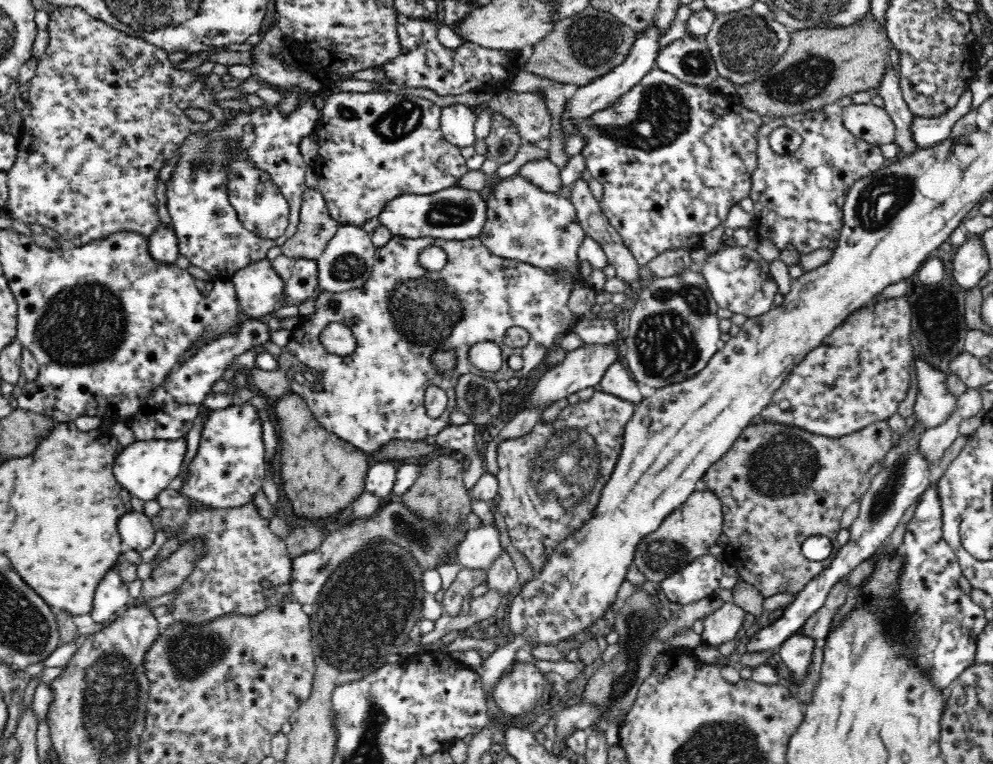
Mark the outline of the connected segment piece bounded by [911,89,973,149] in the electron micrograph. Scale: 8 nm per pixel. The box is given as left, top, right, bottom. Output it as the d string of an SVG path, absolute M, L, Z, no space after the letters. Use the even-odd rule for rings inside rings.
M967 89L960 96L956 106L950 108L945 114L936 117L916 117L911 131L918 148L934 148L934 146L942 144L944 140L948 140L950 138L951 128L956 125L958 120L964 118L972 110L972 102L972 92Z

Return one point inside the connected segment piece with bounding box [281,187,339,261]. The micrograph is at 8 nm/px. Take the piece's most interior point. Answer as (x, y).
(316, 227)

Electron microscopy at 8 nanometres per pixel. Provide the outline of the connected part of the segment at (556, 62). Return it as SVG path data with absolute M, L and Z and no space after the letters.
M590 6L556 22L552 32L533 45L533 53L523 68L539 77L582 87L622 64L634 38L636 32L633 28L620 22L611 12Z

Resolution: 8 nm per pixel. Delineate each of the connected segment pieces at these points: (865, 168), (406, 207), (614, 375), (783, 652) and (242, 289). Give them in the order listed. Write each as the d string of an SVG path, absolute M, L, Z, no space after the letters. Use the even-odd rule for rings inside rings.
M836 109L808 111L771 120L757 130L756 170L750 174L750 194L754 205L754 234L758 240L770 240L780 250L795 250L810 254L820 248L833 251L837 247L843 227L843 204L852 185L861 178L875 173L884 166L884 158L878 146L856 138L846 127ZM788 127L796 130L804 140L796 152L780 156L773 152L769 136L776 128Z
M458 185L429 195L407 194L393 198L378 217L393 234L406 238L432 237L461 240L480 236L486 220L488 205L486 191L468 190Z
M620 362L608 367L602 377L600 388L602 392L614 395L622 401L634 403L634 406L644 398L638 389L638 383L630 377L628 369Z
M796 633L778 647L778 653L788 669L789 676L792 676L794 684L799 687L804 683L808 674L814 645L814 639Z
M260 259L230 278L238 297L238 309L246 317L265 319L277 308L285 282L268 259Z

